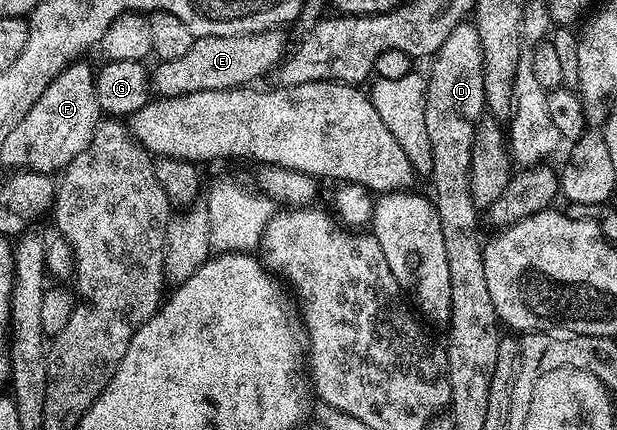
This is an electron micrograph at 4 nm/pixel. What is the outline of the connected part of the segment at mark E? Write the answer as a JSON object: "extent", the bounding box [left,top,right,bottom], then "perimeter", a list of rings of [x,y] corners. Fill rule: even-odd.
{"extent":[150,30,287,97],"perimeter":[[[268,30],[265,33],[250,33],[240,37],[197,37],[189,52],[181,59],[159,61],[150,74],[154,92],[162,97],[193,95],[193,91],[214,89],[237,89],[250,86],[258,77],[263,77],[275,63],[284,60],[283,48],[287,37],[282,30]]]}

